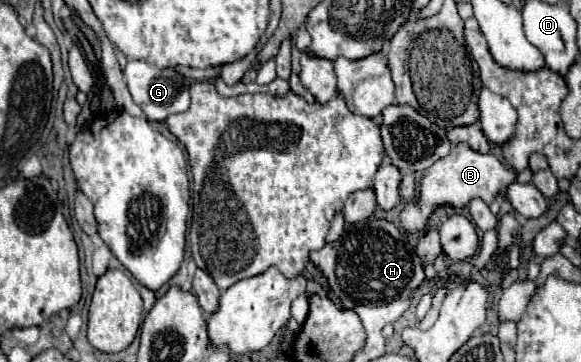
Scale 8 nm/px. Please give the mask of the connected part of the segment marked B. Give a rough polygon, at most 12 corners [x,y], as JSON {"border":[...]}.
{"border":[[451,145],[423,173],[399,223],[421,233],[435,209],[491,203],[517,179],[493,153]]}

